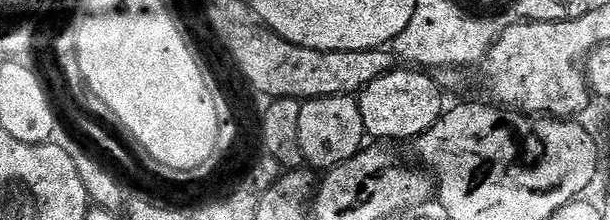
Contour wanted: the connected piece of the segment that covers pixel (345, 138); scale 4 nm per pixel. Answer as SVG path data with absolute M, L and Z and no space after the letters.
M349 95L305 100L300 109L299 131L303 157L314 169L338 167L363 150L368 139L364 117L360 117L357 98Z

